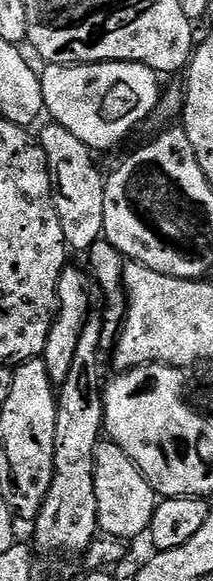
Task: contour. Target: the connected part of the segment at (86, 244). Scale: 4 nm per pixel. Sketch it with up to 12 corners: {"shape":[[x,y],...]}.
{"shape":[[69,129],[38,132],[72,252],[103,238],[105,175]]}

